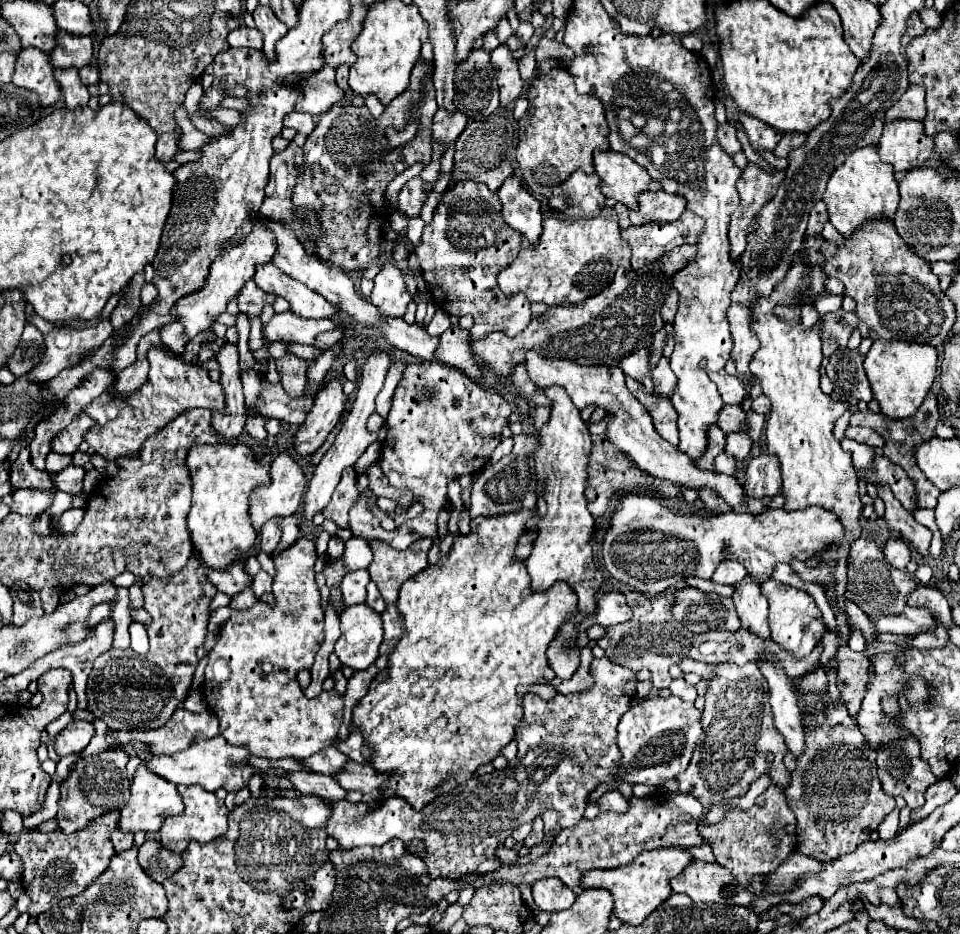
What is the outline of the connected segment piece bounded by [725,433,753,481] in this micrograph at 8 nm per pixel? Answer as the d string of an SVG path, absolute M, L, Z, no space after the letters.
M729 433L729 435L727 435L727 447L725 447L725 453L733 455L733 457L737 459L739 467L737 467L735 477L737 477L739 481L745 481L743 461L749 457L751 447L753 447L753 439L751 439L747 433Z

